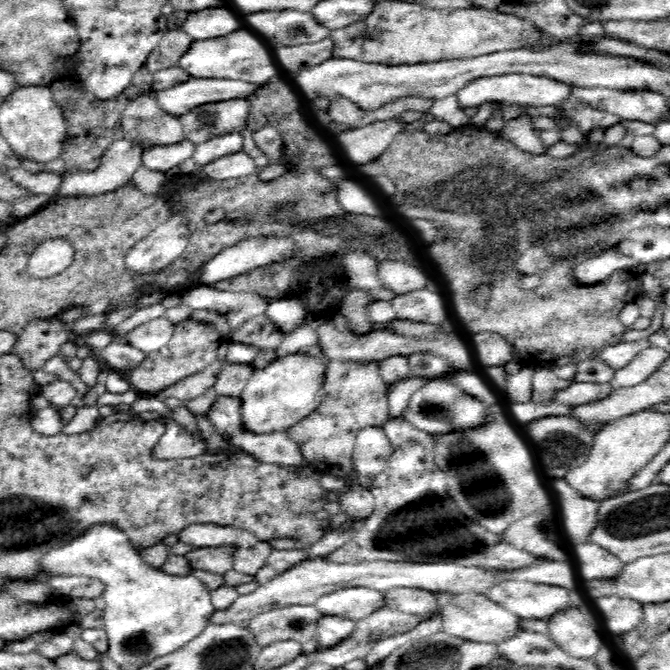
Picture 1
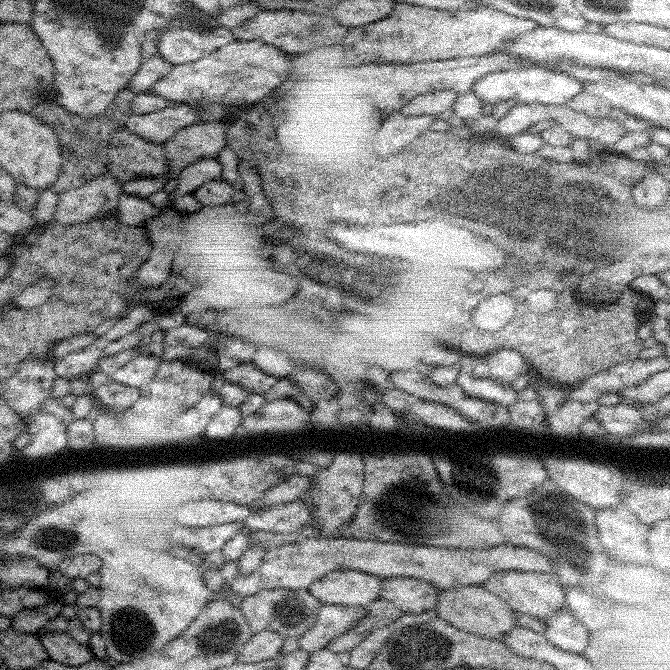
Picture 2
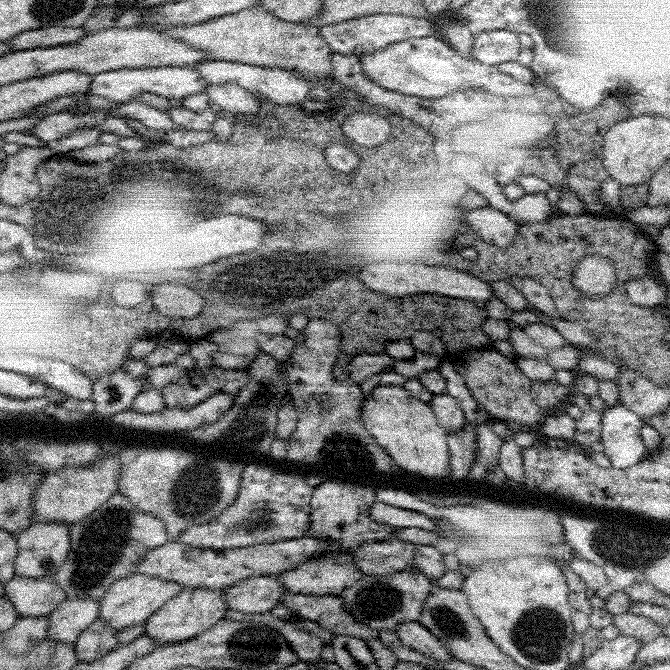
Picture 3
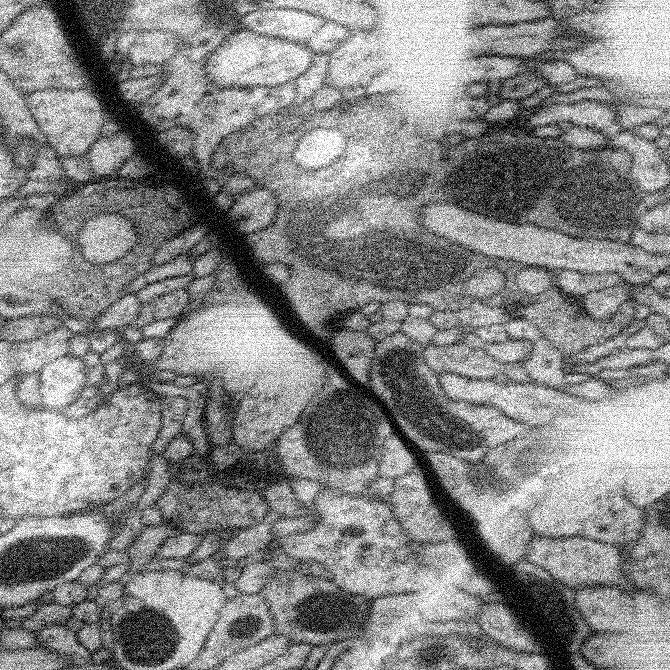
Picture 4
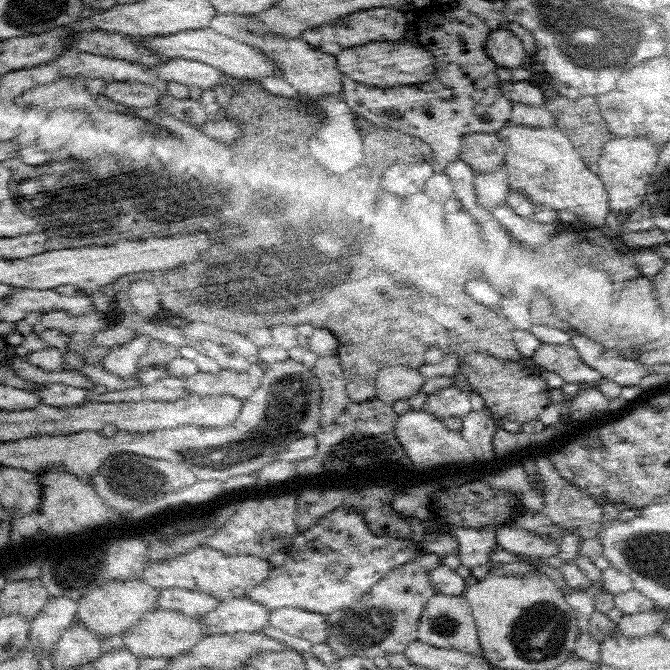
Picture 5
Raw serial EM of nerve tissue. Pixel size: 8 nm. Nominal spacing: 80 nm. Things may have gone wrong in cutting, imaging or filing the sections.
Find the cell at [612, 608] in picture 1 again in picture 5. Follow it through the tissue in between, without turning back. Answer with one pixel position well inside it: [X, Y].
[26, 599]

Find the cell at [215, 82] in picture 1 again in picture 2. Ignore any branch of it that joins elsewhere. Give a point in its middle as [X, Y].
[156, 128]

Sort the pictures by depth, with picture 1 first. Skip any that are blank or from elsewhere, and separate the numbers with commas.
1, 2, 3, 4, 5

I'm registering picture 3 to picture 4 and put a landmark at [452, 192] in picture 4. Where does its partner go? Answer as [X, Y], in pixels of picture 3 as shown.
[212, 205]

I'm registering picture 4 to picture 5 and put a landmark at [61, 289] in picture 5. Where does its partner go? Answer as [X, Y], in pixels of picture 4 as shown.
[614, 282]

